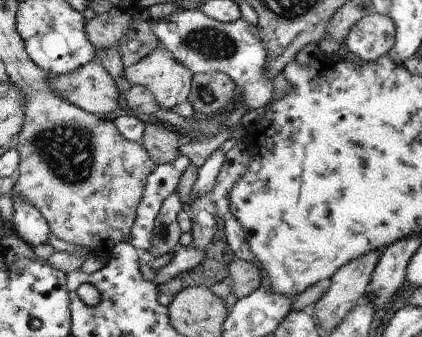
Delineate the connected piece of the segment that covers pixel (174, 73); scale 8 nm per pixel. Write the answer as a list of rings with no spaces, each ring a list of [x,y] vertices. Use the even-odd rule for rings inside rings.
[[[158,46],[148,56],[136,64],[123,70],[125,78],[131,85],[145,86],[152,94],[163,111],[172,111],[174,107],[189,100],[193,72],[173,58],[172,53],[162,46]]]

